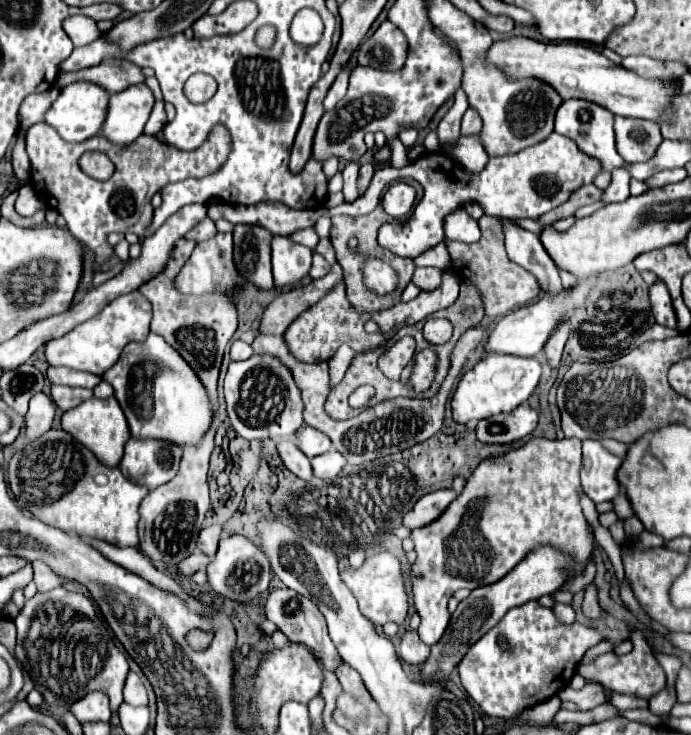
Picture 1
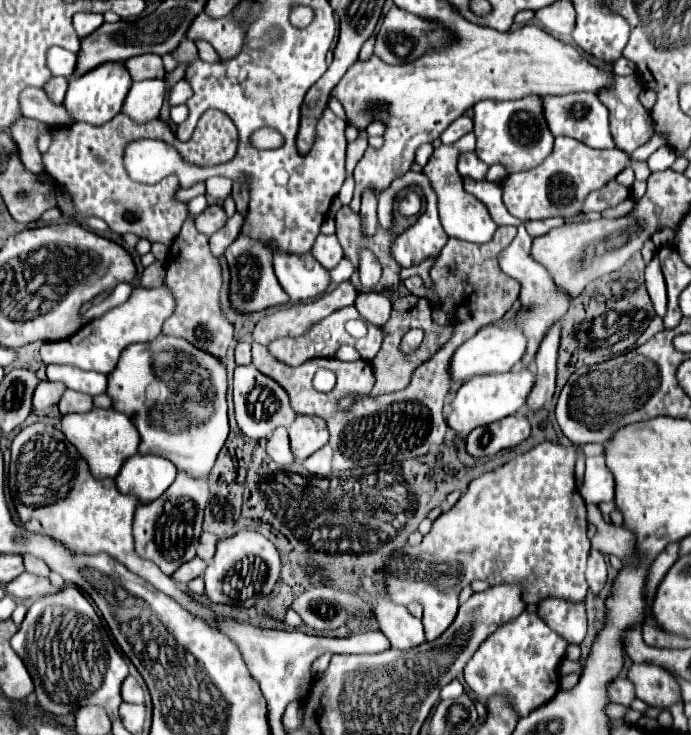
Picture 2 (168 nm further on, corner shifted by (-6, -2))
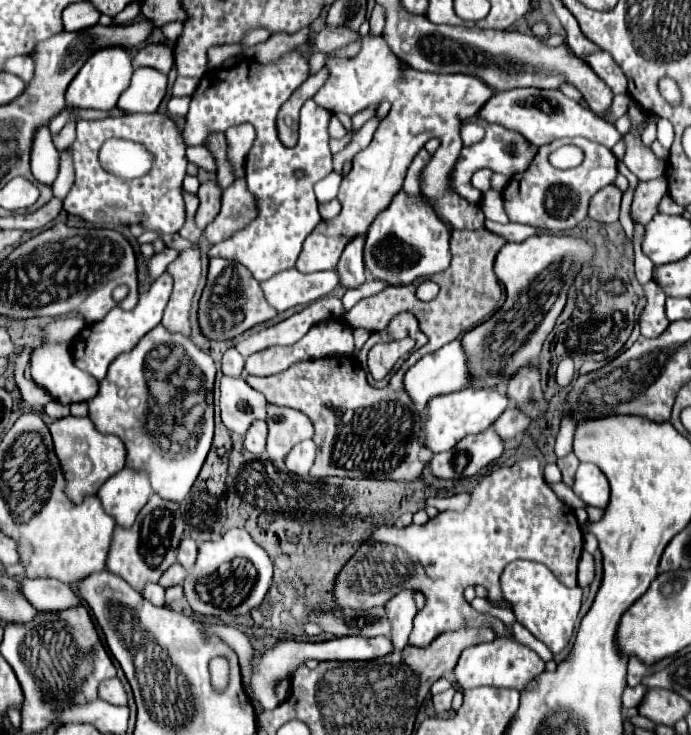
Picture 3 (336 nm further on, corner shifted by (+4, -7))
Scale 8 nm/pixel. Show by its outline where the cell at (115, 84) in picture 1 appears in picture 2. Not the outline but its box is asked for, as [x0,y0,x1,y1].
[126,55,166,81]

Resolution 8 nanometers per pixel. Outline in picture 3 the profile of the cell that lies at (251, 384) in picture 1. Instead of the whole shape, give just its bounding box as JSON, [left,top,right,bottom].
[220,376,266,436]

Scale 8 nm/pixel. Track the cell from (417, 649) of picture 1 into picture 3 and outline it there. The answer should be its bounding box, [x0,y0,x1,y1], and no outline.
[386,590,416,650]

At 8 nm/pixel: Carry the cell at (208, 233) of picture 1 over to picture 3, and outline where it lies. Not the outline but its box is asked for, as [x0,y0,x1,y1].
[196,180,220,230]

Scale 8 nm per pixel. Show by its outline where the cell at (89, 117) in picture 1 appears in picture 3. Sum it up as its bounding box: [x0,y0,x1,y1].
[66,48,132,110]

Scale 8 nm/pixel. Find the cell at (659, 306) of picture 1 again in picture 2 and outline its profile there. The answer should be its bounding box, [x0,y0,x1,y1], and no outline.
[646,255,666,317]

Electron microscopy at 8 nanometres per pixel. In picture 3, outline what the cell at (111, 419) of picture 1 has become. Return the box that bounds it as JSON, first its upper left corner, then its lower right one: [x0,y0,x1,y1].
[48,416,126,502]

